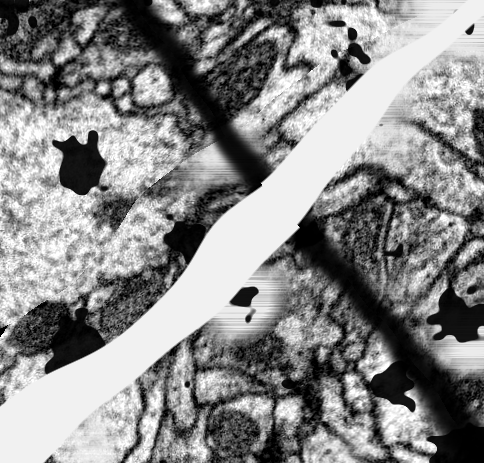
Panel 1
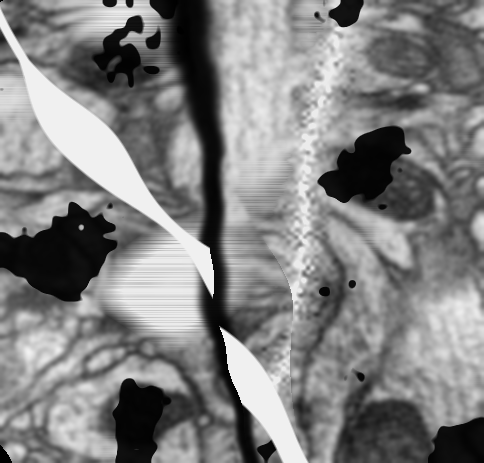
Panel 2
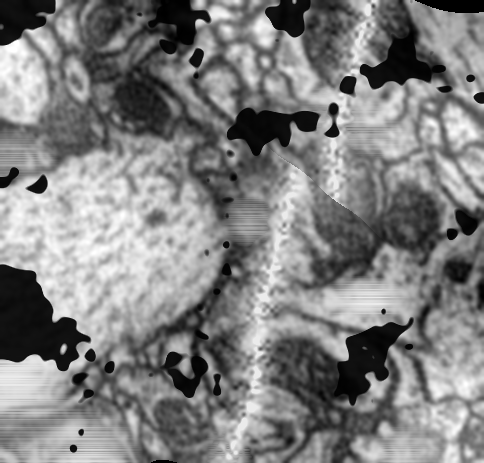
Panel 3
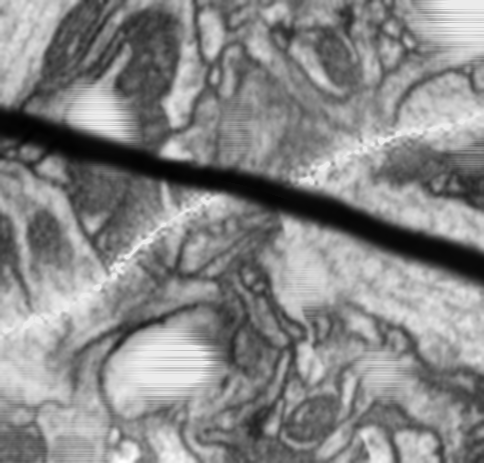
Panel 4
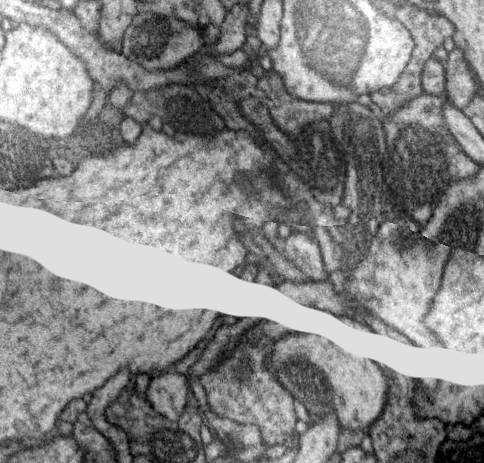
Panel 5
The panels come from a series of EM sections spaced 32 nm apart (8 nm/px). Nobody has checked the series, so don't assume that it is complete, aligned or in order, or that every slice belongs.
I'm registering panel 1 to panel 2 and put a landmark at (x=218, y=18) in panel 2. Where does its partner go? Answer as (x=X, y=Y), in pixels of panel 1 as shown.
(x=45, y=184)

